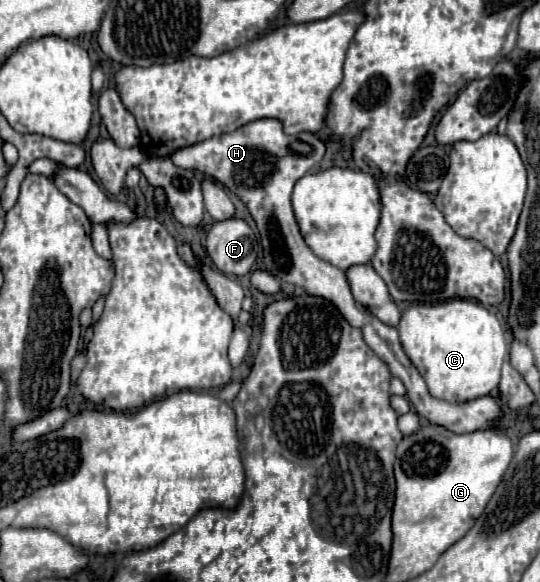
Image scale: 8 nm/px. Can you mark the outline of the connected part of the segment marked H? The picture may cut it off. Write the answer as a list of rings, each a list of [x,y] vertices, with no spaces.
[[[259,119],[239,127],[233,133],[217,135],[203,143],[183,147],[171,155],[171,161],[177,167],[199,171],[207,177],[213,177],[245,203],[251,217],[255,219],[261,237],[267,271],[285,283],[303,287],[309,295],[319,295],[327,299],[331,305],[339,309],[339,313],[347,319],[347,323],[361,329],[365,343],[375,351],[375,355],[379,355],[379,359],[383,359],[383,363],[387,363],[389,371],[403,381],[407,389],[407,399],[411,401],[411,407],[417,411],[417,415],[453,433],[471,433],[489,427],[491,423],[495,423],[495,419],[501,413],[499,401],[495,397],[479,397],[467,403],[449,403],[431,397],[423,377],[413,367],[413,363],[409,361],[409,357],[405,355],[399,343],[397,327],[385,325],[375,315],[371,315],[369,309],[357,303],[351,295],[345,273],[333,267],[331,263],[319,259],[317,255],[313,255],[313,251],[303,241],[303,235],[297,227],[293,207],[291,207],[291,191],[295,181],[301,179],[305,173],[309,173],[313,167],[317,167],[323,155],[325,155],[325,143],[317,135],[313,133],[285,135],[281,121]]]

